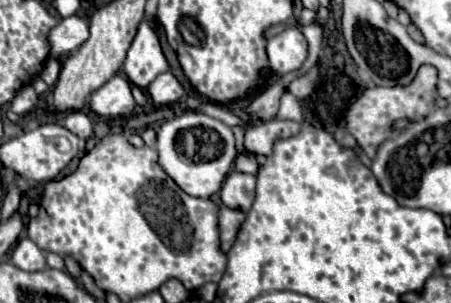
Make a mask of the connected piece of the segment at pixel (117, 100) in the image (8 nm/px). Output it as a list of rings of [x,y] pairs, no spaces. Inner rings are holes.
[[[118,74],[90,96],[90,108],[102,118],[132,116],[134,106],[136,102],[130,92],[130,82]]]

